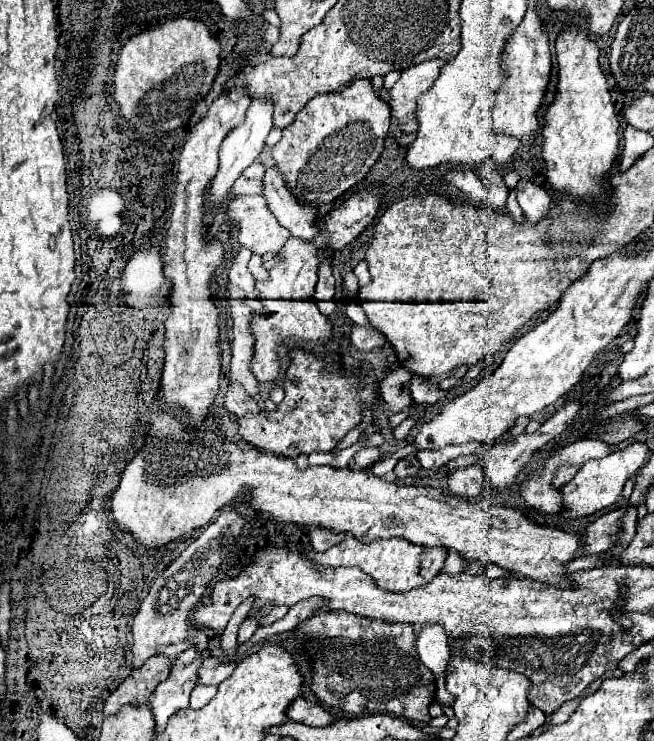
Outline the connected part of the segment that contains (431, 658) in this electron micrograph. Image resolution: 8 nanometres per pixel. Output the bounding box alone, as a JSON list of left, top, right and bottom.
[416,626,454,706]

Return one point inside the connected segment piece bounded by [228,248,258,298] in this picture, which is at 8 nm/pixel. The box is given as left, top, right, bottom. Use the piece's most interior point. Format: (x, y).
(239, 275)

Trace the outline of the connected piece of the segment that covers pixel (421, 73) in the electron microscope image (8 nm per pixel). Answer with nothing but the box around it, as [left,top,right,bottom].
[392,60,444,132]

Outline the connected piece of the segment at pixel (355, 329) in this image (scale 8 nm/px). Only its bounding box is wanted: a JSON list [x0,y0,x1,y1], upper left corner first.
[350,326,386,352]

